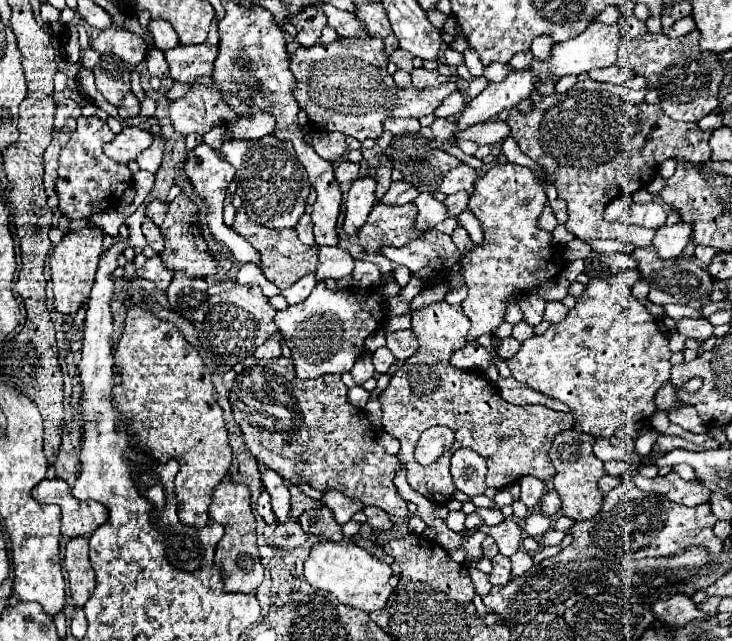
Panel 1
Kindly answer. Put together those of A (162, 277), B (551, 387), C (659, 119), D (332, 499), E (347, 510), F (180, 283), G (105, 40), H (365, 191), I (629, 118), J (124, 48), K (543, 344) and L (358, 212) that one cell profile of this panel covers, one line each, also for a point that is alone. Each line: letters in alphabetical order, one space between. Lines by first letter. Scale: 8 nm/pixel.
A
B K
C I
D E
F
G J
H L

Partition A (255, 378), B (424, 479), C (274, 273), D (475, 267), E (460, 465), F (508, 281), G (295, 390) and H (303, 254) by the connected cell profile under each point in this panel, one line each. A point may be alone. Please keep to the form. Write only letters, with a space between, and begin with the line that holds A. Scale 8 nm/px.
A G
B
C H
D F
E

